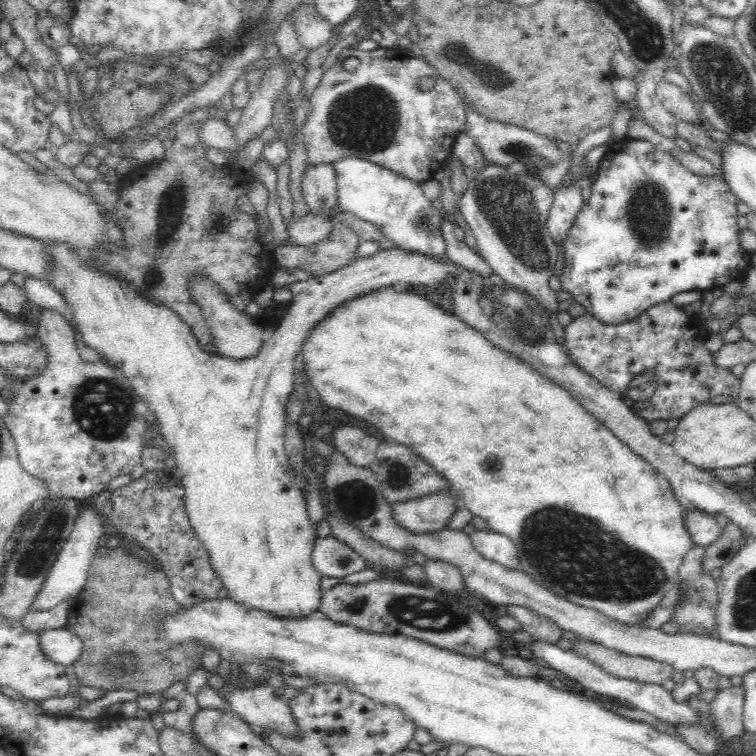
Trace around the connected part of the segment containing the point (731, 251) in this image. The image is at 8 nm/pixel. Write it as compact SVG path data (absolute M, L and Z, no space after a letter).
M632 138L617 139L616 143L610 145L607 154L591 182L591 194L588 202L582 205L581 211L577 214L569 233L563 240L565 244L563 272L558 276L562 290L570 293L577 303L584 306L586 312L595 316L598 320L606 324L618 325L622 322L634 320L641 312L648 310L654 304L671 301L676 294L688 291L712 291L715 288L723 288L728 282L738 280L743 282L747 272L750 270L750 254L740 245L740 227L738 227L738 211L736 204L739 200L730 191L728 183L719 176L701 176L688 171L683 167L674 155L656 149L648 141L636 140Z

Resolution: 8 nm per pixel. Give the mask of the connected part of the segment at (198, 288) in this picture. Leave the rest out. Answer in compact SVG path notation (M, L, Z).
M190 276L190 295L192 301L196 301L202 309L202 315L206 319L206 324L210 327L213 336L212 346L215 347L218 355L228 358L246 359L258 354L260 346L266 341L268 331L262 326L256 325L245 311L238 311L222 293L222 289L217 284L209 280L202 280L197 276Z

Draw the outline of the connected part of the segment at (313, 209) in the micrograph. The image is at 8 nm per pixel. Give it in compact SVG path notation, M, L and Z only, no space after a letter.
M320 163L304 169L301 192L308 212L324 216L337 210L337 174L330 163Z

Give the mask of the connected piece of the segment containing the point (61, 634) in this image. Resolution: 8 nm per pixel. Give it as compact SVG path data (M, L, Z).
M66 627L41 632L39 642L48 659L65 667L76 662L82 654L82 640Z

